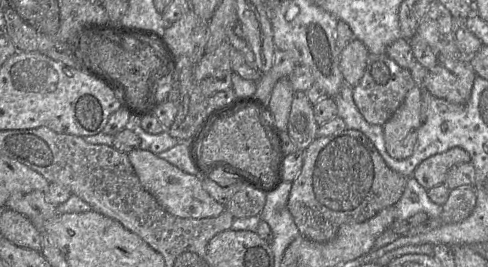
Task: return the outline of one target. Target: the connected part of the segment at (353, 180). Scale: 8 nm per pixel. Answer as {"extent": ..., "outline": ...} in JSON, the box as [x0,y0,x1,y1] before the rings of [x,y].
{"extent":[287,129,407,243],"outline":[[[345,129],[330,136],[317,137],[306,150],[300,173],[292,182],[287,201],[300,234],[314,242],[324,243],[335,238],[341,225],[363,223],[381,210],[394,206],[402,197],[407,178],[393,171],[383,160],[370,139],[361,131]]]}

